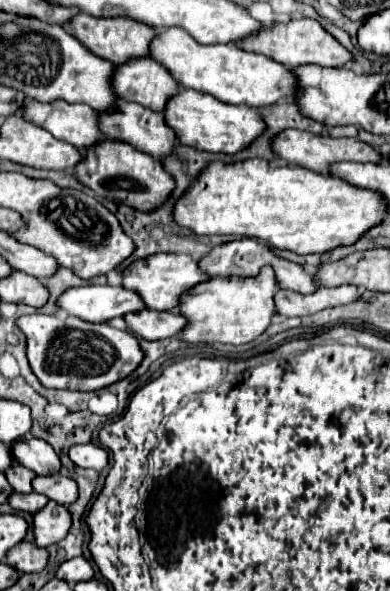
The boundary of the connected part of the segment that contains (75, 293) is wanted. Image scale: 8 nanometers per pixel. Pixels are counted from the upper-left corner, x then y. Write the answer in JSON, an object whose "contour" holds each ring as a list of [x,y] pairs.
{"contour":[[[87,284],[69,288],[57,298],[57,306],[67,314],[87,322],[103,322],[145,308],[143,300],[137,298],[137,292],[125,290],[121,286],[115,288],[109,284]]]}

